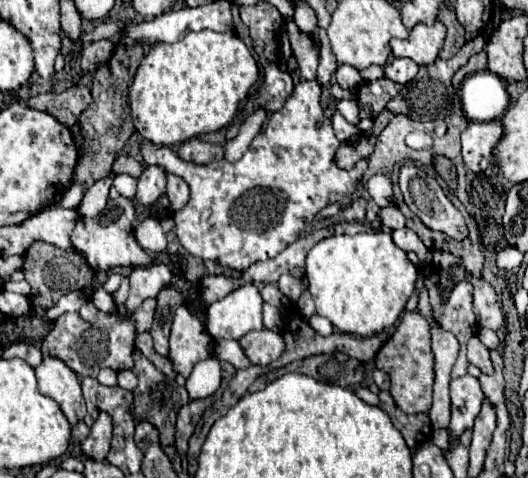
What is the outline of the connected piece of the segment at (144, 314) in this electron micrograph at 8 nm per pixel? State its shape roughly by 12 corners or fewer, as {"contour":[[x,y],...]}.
{"contour":[[156,298],[136,308],[132,318],[136,332],[150,330]]}

